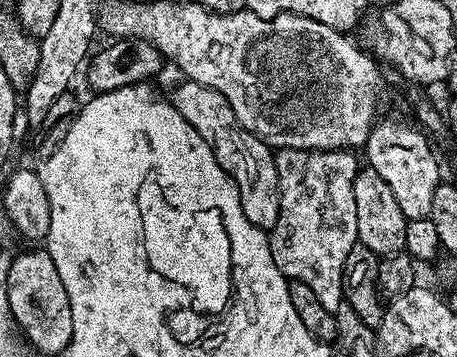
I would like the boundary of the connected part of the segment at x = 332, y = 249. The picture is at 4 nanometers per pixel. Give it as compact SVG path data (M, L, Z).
M281 149L275 153L277 179L281 191L281 215L269 231L273 263L284 277L305 283L321 304L335 314L345 302L343 300L343 268L349 251L357 244L357 199L353 195L355 175L361 168L361 161L354 152L345 149Z

